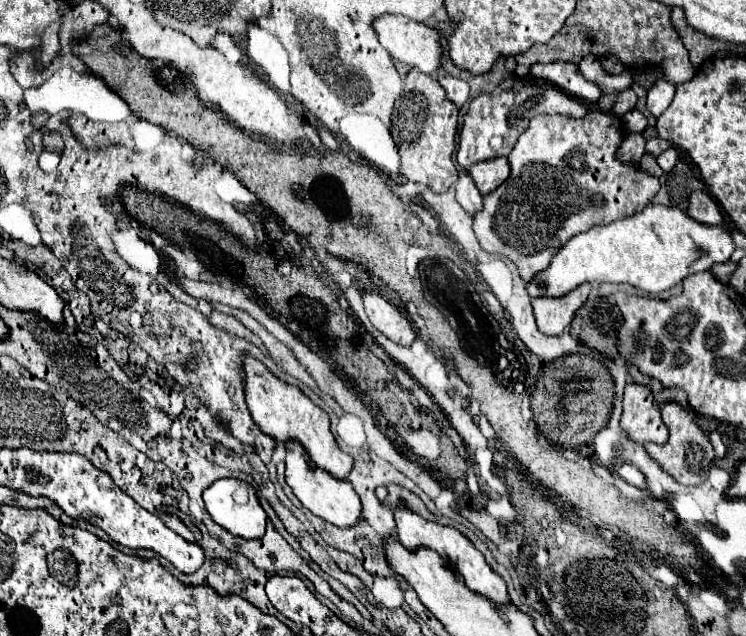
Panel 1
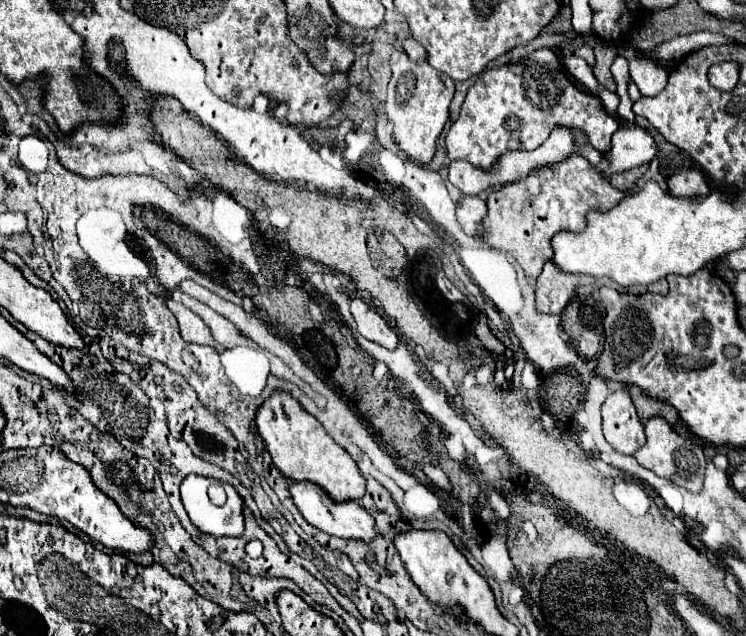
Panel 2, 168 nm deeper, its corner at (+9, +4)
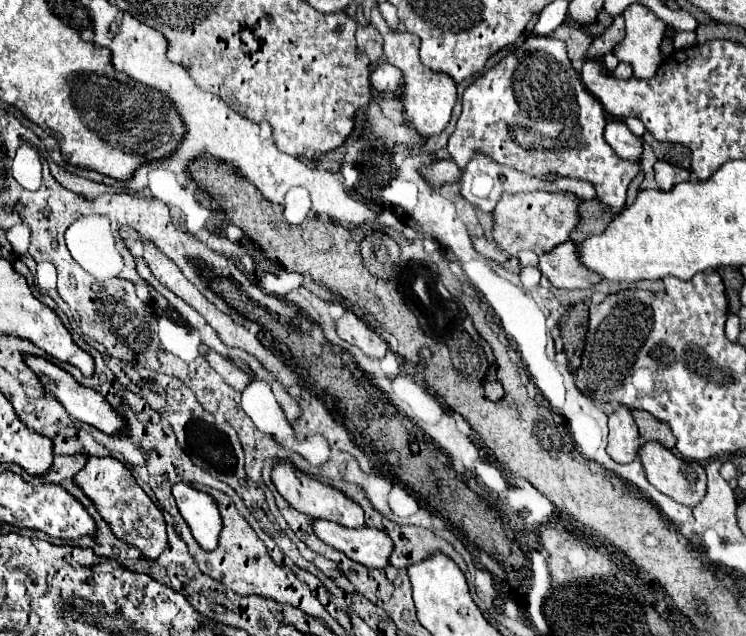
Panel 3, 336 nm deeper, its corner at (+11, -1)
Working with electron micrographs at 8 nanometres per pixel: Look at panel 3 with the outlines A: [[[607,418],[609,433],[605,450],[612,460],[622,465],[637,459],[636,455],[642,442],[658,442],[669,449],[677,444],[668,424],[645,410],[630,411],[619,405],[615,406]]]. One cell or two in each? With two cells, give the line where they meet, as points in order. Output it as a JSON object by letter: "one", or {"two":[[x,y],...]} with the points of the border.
{"A":{"two":[[631,411],[631,416],[642,441]]}}

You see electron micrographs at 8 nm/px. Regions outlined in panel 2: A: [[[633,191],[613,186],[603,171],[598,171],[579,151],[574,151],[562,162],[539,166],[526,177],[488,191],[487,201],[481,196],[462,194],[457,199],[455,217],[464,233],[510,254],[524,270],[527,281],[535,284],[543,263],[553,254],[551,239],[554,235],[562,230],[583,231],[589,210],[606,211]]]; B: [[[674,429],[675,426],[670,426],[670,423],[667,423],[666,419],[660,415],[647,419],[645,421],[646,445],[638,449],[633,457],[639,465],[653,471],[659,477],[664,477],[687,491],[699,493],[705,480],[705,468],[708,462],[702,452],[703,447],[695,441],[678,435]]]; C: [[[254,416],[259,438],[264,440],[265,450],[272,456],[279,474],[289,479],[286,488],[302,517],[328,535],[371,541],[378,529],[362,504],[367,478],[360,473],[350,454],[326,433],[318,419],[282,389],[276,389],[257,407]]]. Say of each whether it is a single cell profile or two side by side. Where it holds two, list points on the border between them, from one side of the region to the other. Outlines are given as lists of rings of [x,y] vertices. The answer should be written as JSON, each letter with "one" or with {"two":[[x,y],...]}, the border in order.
{"A":{"two":[[486,201],[486,215],[482,219],[478,237]]},"B":"one","C":{"two":[[289,480],[313,481],[337,501],[344,501],[349,498],[361,501]]}}

